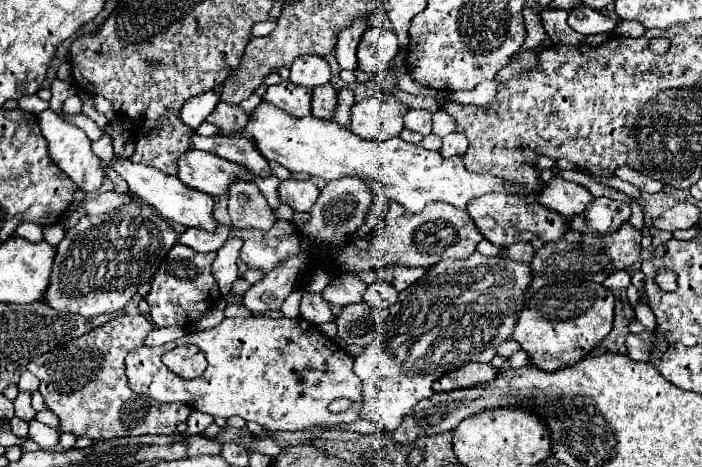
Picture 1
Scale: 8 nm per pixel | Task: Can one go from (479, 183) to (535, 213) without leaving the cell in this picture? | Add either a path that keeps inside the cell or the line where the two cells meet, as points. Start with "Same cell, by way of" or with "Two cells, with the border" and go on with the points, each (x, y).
Two cells, with the border (466, 210), (473, 200), (480, 199), (481, 196), (489, 195), (490, 193), (516, 196), (518, 199), (526, 200), (526, 203), (540, 203)

